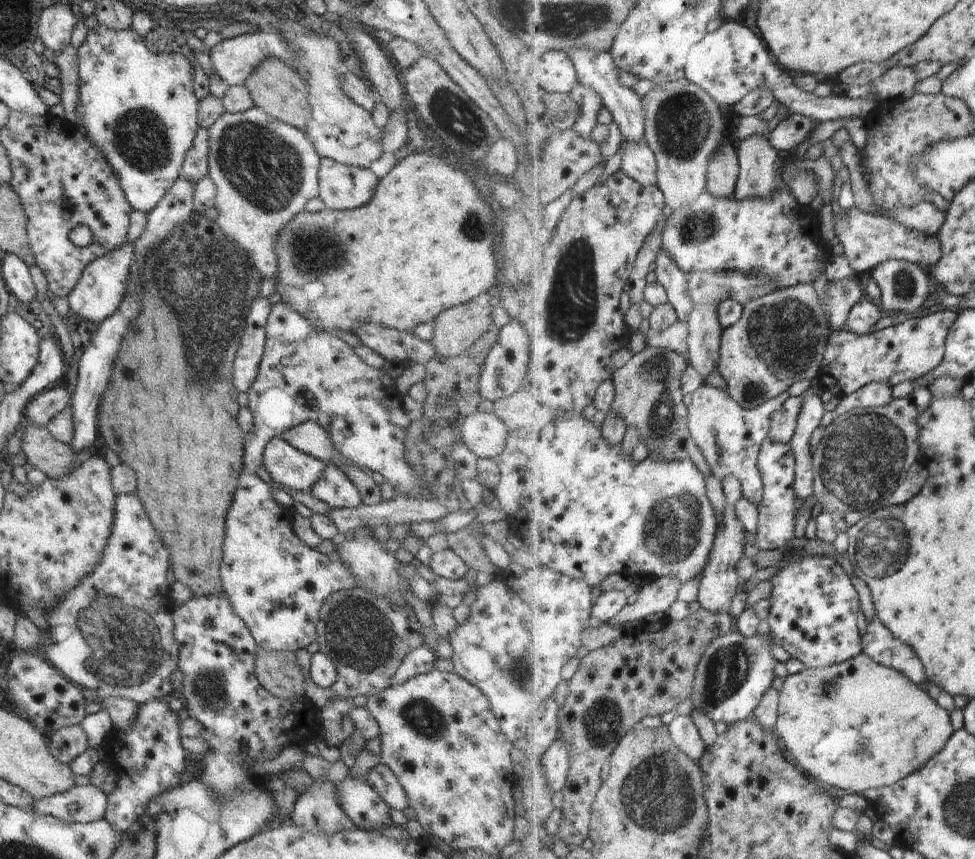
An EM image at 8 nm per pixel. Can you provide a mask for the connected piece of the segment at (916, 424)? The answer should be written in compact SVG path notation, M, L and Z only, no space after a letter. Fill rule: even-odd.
M929 387L918 388L906 398L895 399L884 410L856 409L838 415L830 426L825 427L824 436L814 454L815 496L822 504L824 513L851 513L856 510L871 513L891 507L892 494L906 482L912 466L923 460L920 418L932 406L934 397Z

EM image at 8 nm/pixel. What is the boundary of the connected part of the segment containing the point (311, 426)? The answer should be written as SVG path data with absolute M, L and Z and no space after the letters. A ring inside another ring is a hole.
M306 421L279 434L288 444L309 454L312 458L329 463L336 455L335 447L326 430L314 421Z

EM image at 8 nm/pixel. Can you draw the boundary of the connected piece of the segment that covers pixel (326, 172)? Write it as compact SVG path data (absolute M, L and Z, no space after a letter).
M321 158L318 172L319 198L324 202L325 208L331 210L354 210L368 204L379 182L370 169L334 162L330 158Z

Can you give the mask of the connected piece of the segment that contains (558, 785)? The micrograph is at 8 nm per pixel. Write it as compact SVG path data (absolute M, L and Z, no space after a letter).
M560 736L544 754L542 759L544 770L546 770L546 778L550 782L550 786L554 788L557 797L562 795L568 776L570 776L570 768L572 764L572 756L570 756L570 745L563 736Z

